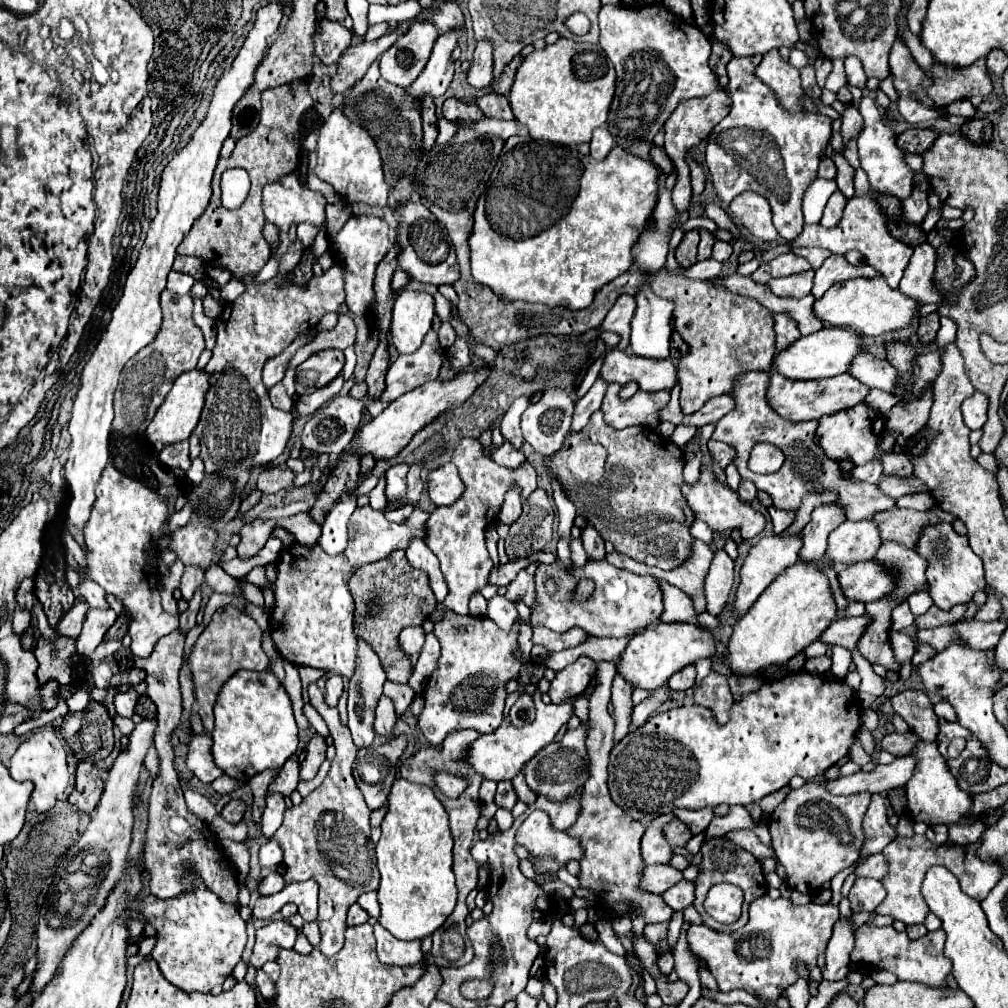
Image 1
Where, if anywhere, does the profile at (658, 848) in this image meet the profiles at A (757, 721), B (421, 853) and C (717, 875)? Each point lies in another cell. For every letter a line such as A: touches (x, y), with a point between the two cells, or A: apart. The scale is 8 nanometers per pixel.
A: touches (658, 816)
B: apart
C: apart

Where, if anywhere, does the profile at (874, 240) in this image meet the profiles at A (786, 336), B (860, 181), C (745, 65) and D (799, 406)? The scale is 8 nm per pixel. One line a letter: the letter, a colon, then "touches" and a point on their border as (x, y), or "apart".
A: apart
B: touches (863, 194)
C: touches (797, 235)
D: apart

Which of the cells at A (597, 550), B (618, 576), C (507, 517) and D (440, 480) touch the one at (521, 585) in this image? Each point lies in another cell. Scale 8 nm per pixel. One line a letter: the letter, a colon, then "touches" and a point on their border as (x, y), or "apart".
A: apart
B: touches (535, 590)
C: apart
D: apart

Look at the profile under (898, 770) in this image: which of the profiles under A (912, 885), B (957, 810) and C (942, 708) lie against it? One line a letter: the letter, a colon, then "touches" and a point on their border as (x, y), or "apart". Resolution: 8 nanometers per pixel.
A: apart
B: touches (913, 769)
C: apart

